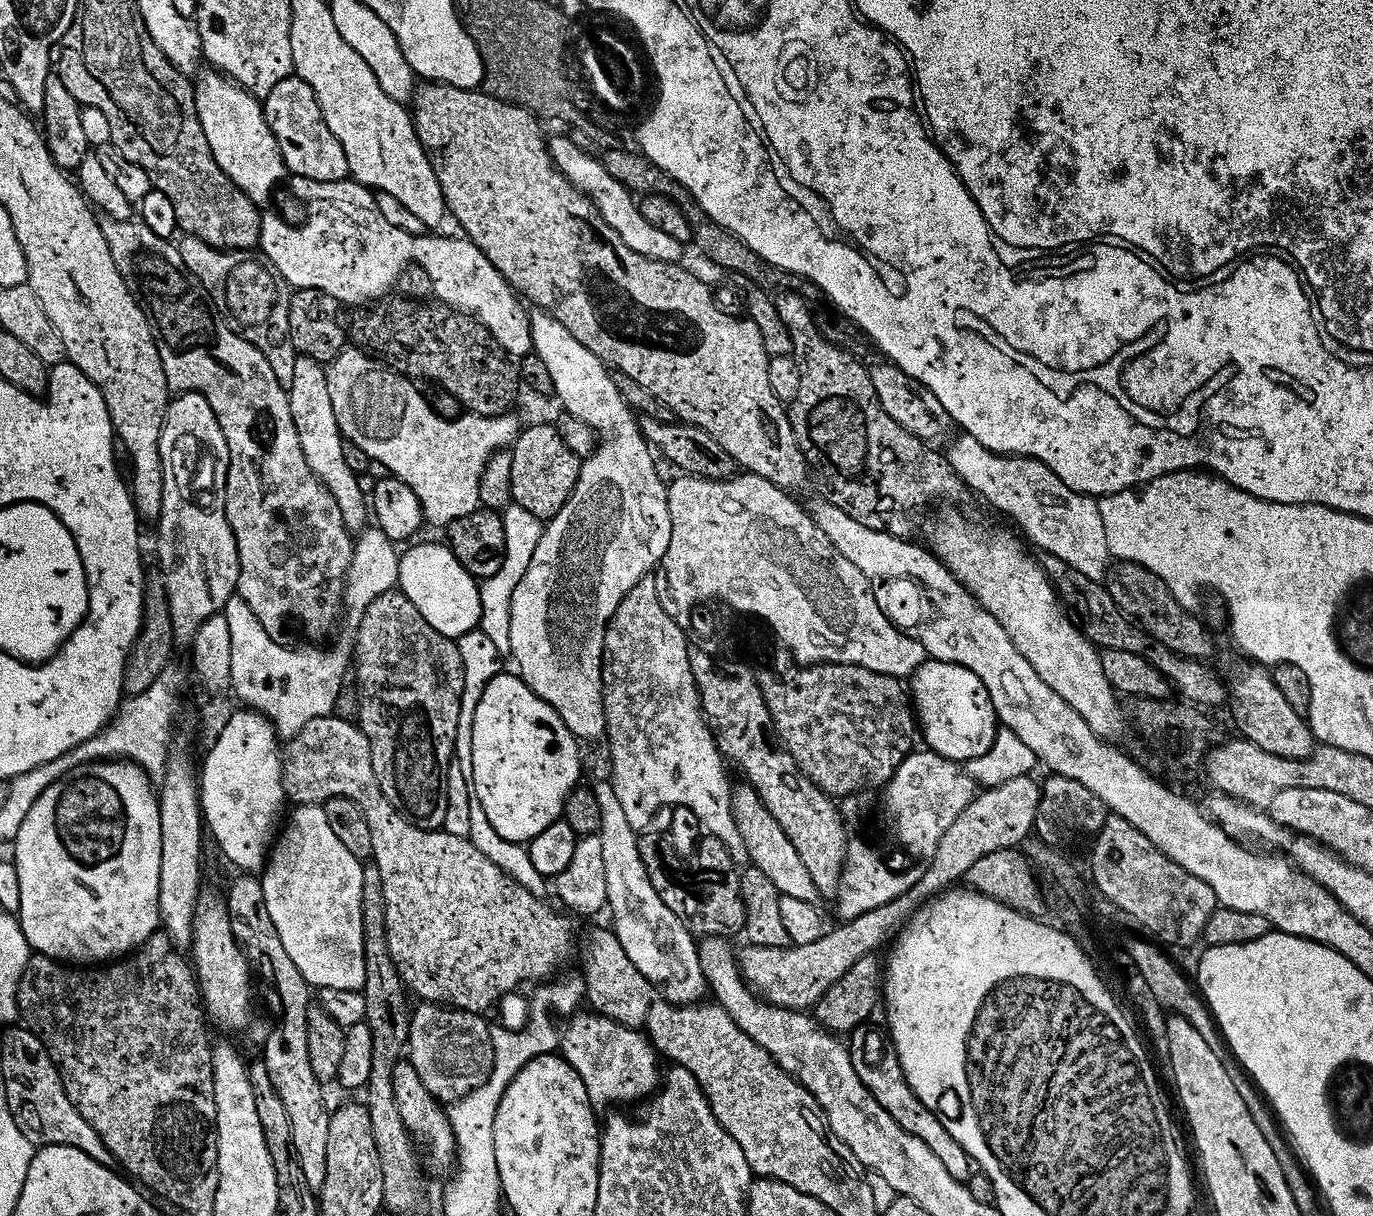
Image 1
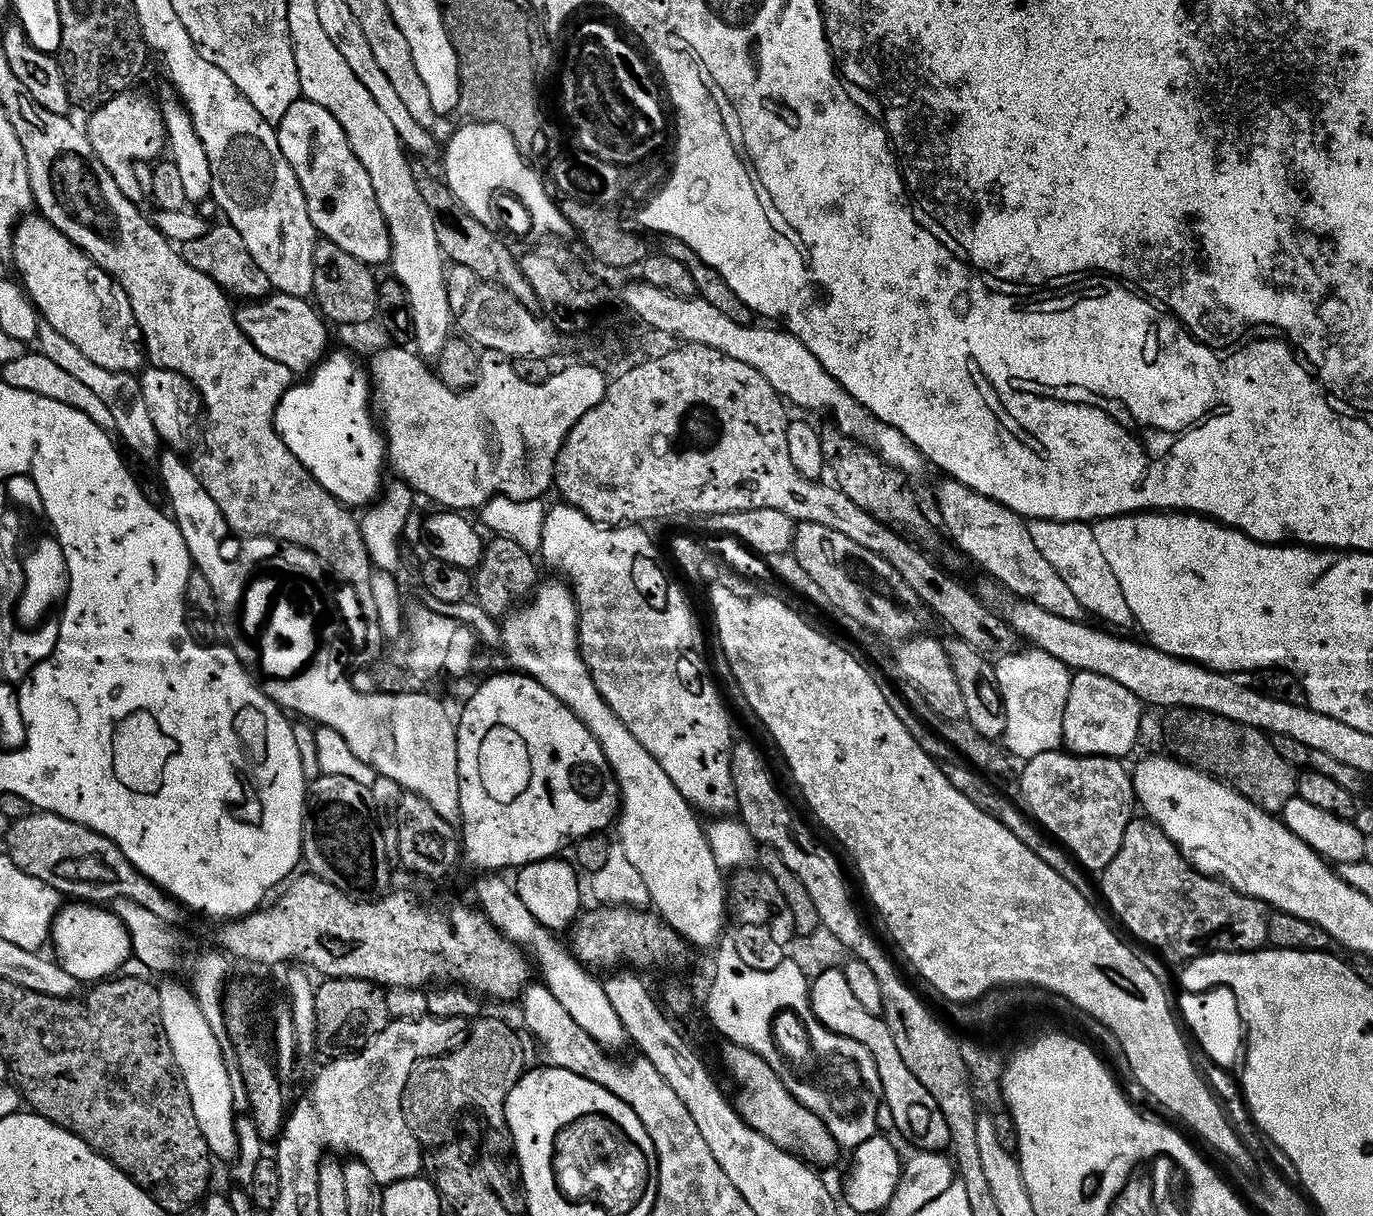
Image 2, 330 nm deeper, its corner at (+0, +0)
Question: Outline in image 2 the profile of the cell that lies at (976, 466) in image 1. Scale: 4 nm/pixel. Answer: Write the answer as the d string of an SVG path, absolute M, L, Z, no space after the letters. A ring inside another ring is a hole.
M1036 519L1029 521L1028 529L1038 554L1042 554L1042 558L1046 558L1046 562L1050 562L1054 570L1058 570L1066 586L1073 591L1085 610L1101 616L1116 628L1133 625L1132 611L1126 603L1126 598L1123 597L1122 586L1119 585L1118 578L1114 577L1114 570L1107 565L1089 523Z

